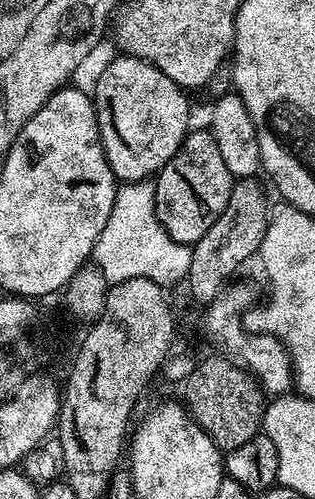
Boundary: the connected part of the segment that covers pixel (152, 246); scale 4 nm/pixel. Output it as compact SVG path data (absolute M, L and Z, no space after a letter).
M153 181L122 182L118 186L108 224L104 224L104 232L94 245L92 262L110 284L146 277L169 288L189 275L192 249L187 243L172 240L160 224L154 207Z

